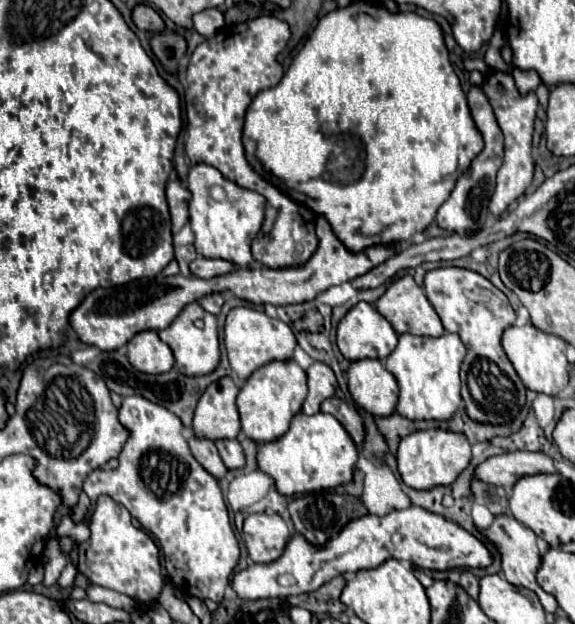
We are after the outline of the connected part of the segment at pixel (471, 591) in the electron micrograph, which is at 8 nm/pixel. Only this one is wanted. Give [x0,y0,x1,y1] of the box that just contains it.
[460,571,478,599]

